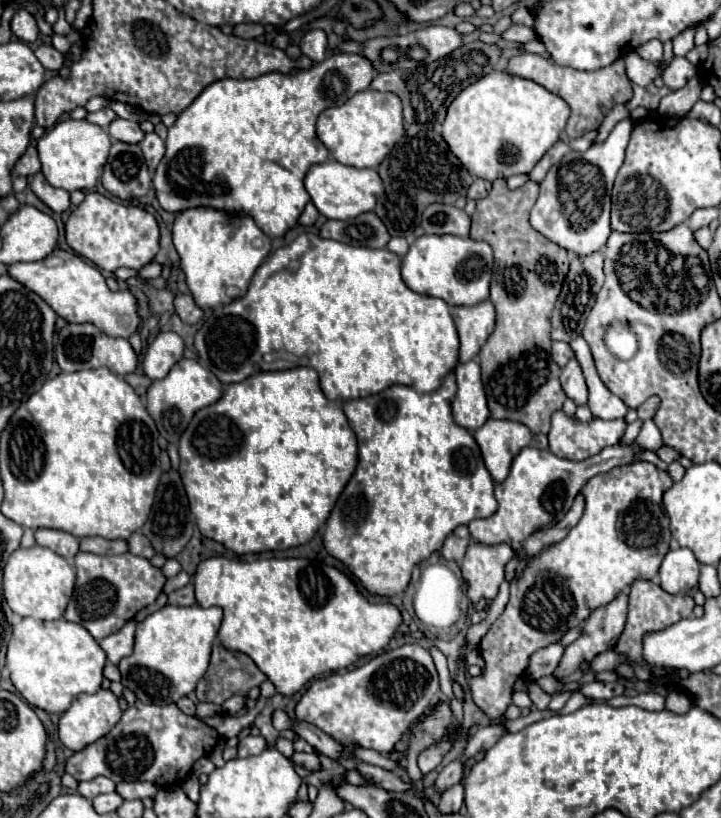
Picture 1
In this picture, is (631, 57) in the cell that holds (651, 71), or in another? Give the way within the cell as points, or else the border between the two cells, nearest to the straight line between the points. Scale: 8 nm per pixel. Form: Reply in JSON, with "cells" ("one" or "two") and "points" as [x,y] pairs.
{"cells":"one","points":[[641,67]]}

